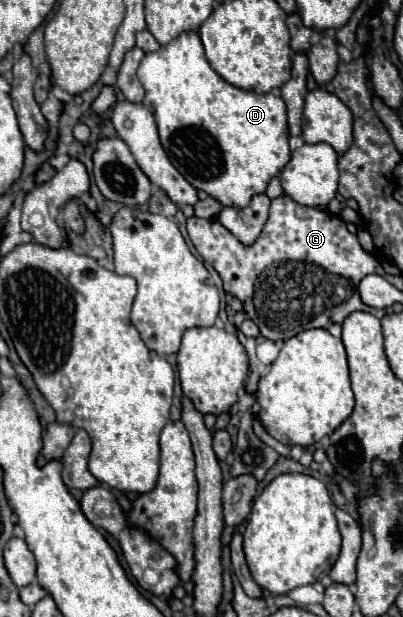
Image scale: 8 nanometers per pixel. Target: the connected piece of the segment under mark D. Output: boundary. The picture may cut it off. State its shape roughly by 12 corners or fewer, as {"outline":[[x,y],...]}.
{"outline":[[198,32],[138,66],[172,166],[248,206],[290,160],[284,100],[228,84]]}

